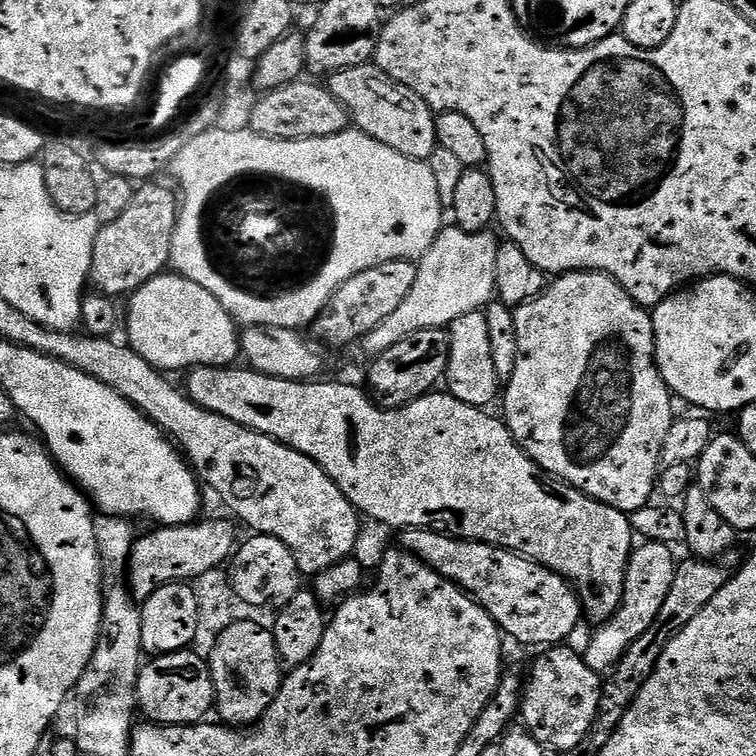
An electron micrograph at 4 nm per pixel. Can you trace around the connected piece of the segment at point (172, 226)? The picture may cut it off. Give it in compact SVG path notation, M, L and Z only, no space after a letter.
M148 182L137 187L132 193L132 204L126 206L126 210L122 210L114 222L103 225L97 231L92 247L90 284L96 287L93 289L99 295L127 297L169 267L178 215L178 196L175 191L172 193L156 183L160 182Z

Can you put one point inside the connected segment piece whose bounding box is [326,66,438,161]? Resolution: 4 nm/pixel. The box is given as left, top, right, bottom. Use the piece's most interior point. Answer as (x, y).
(379, 107)

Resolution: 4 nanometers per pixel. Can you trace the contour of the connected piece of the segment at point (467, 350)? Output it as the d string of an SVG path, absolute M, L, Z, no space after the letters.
M483 311L462 314L462 318L454 318L454 322L449 324L447 329L450 338L450 358L448 359L448 371L446 373L447 395L458 398L466 406L487 409L488 404L497 403L502 392L502 381L494 370L494 354L490 350L490 328L486 322Z

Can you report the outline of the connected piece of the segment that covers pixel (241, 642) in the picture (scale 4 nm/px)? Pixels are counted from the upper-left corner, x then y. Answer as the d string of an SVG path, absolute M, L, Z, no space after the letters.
M240 620L222 631L208 658L212 685L216 691L215 711L228 726L252 726L262 719L274 702L282 683L282 665L276 640L267 628L259 628L254 621Z

